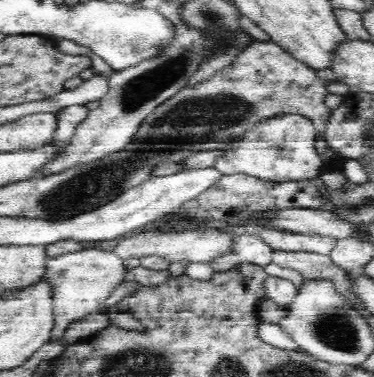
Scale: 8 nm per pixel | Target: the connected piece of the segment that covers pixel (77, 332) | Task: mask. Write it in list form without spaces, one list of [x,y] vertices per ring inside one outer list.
[[[105,310],[81,315],[81,317],[73,319],[73,321],[69,321],[61,341],[63,350],[66,347],[89,341],[98,333],[101,333],[101,330],[109,327],[111,323],[110,313],[107,313]]]

